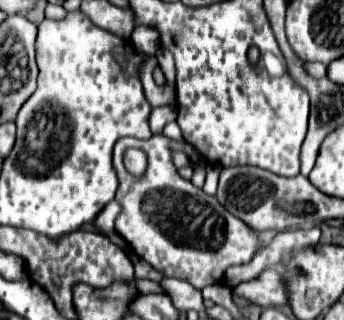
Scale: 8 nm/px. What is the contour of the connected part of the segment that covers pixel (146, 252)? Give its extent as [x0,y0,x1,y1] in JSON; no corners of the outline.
[114,134,260,290]

